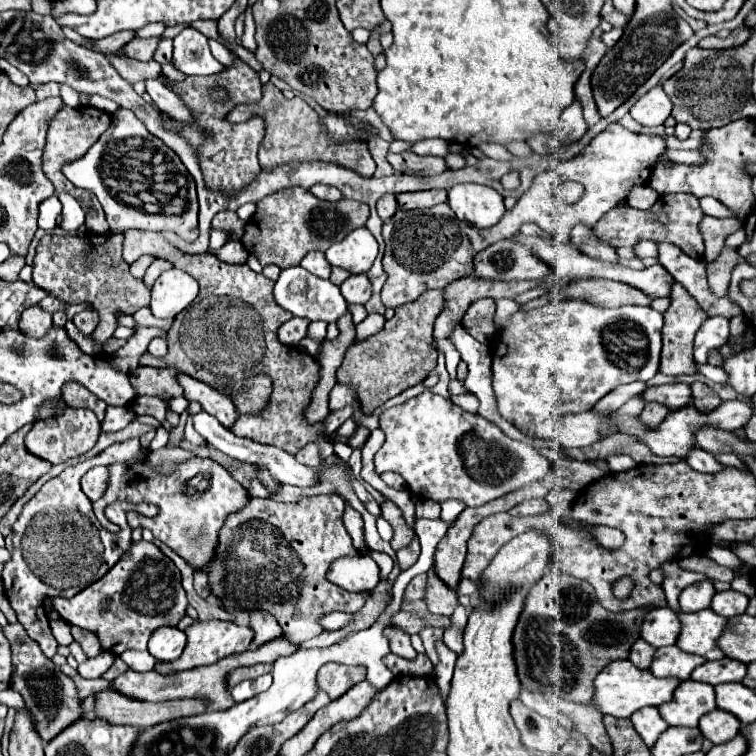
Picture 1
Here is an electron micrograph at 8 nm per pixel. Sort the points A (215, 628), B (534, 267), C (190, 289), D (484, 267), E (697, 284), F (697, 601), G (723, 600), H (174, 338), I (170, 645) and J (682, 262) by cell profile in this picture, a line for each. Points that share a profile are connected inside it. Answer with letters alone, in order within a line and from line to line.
A
B D
C
E J
F
G
H
I

